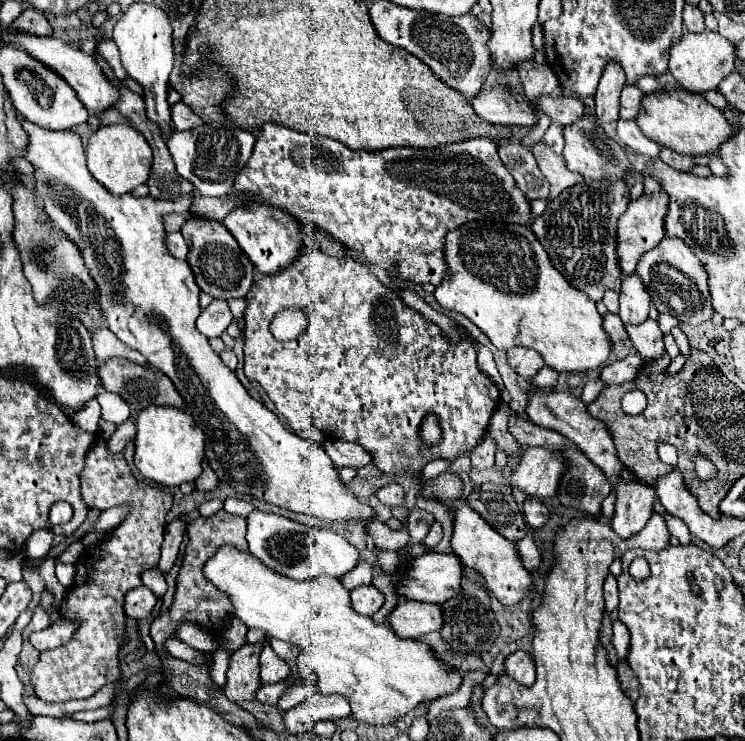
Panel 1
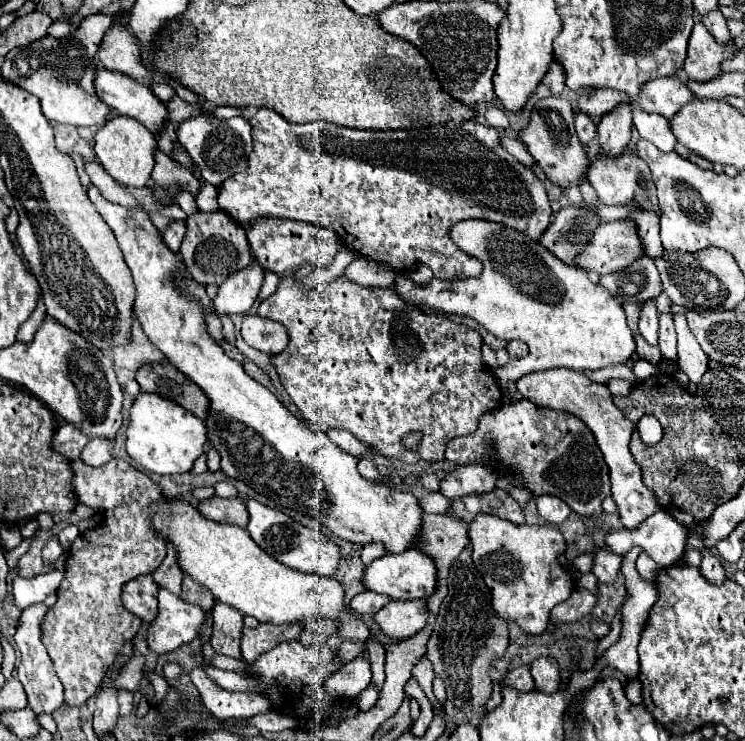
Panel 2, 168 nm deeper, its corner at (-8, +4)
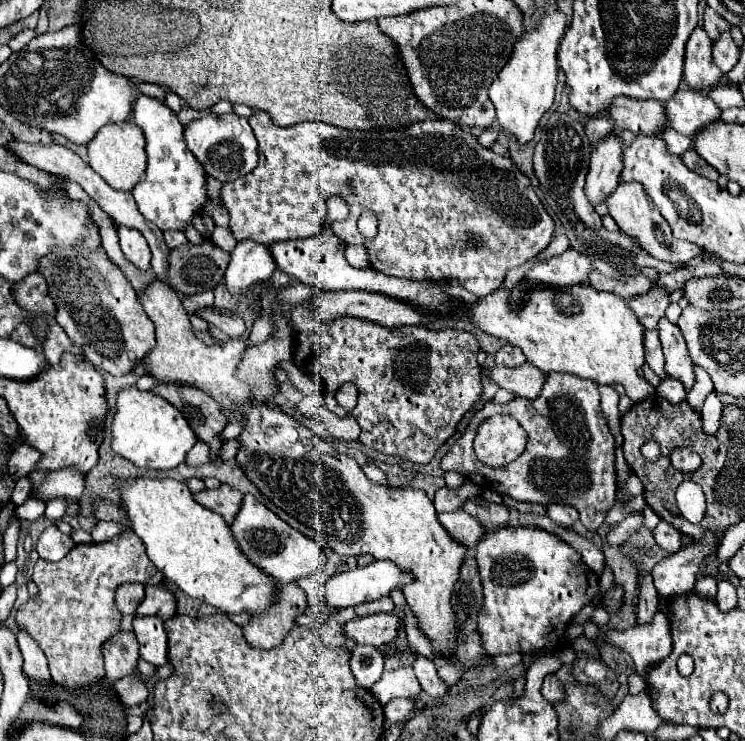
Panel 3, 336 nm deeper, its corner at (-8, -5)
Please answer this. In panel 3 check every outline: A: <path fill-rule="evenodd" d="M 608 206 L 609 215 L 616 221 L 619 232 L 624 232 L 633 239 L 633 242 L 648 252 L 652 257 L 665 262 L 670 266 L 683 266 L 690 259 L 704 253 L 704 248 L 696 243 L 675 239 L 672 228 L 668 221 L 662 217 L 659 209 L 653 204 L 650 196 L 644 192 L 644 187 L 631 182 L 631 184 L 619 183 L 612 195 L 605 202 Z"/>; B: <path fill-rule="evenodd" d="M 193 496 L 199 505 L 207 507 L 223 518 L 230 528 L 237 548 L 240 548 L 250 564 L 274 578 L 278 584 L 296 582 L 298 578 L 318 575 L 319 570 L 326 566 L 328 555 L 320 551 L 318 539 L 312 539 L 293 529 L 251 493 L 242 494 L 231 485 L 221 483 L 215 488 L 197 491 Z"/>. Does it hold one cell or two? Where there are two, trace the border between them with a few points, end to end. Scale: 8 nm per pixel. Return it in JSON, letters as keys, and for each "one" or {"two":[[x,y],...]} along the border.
{"A":"one","B":{"two":[[243,494],[239,508],[228,525]]}}

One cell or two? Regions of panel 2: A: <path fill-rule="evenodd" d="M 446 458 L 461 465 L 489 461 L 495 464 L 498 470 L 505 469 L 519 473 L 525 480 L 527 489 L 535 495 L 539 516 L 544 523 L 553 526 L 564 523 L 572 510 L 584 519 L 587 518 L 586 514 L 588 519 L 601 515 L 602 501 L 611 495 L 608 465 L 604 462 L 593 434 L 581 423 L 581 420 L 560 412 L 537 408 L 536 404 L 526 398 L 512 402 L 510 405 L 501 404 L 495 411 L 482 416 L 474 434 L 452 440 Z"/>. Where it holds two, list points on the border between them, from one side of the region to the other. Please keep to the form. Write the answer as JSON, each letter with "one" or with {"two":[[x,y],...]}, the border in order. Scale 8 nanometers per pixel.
{"A":{"two":[[535,495],[542,493],[556,495],[571,510]]}}

